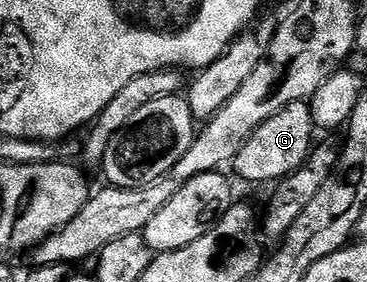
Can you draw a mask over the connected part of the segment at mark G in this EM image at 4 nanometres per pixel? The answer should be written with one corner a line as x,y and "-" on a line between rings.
310,102
285,105
285,109
273,113
273,117
269,117
269,121
260,125
249,137
249,141
241,145
241,153
237,153
233,160
233,168
247,183
278,184
280,179
303,168
316,142
315,134
317,128

